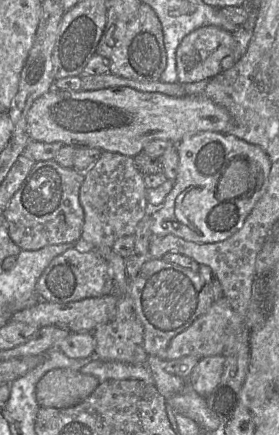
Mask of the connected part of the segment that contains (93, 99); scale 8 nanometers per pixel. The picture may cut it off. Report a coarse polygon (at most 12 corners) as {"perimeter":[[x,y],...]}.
{"perimeter":[[53,88],[31,140],[132,158],[152,140],[228,134],[204,94]]}

